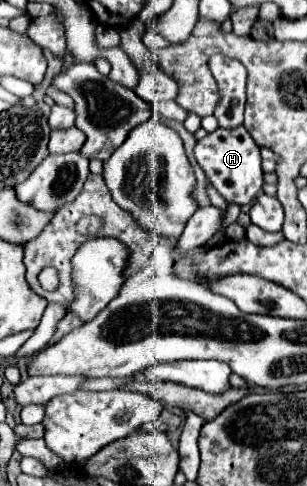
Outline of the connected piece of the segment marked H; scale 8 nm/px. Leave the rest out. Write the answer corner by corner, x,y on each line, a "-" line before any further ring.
239,126
233,130
217,128
215,132
207,134
203,140
197,142
195,158
197,158
199,166
203,168
205,176
213,182
213,186
219,190
219,194
227,202
235,202
239,206
251,204
263,188
263,170
261,170
259,146
253,142
253,138
245,130
245,126

